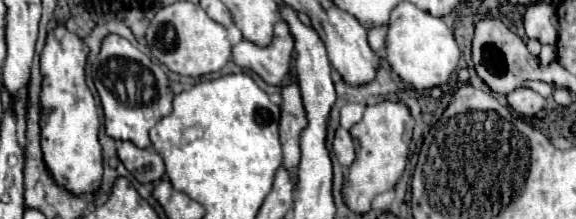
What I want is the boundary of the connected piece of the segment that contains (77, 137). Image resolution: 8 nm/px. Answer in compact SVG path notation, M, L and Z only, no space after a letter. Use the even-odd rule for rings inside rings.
M59 24L47 36L47 44L43 48L43 54L40 55L40 71L43 74L43 90L40 94L43 160L45 160L47 168L51 168L55 182L63 184L63 188L67 188L69 192L75 192L75 196L97 192L101 186L101 178L103 178L103 156L101 156L101 146L97 140L99 116L97 116L95 100L85 84L87 54L89 54L89 50L85 52L83 40Z

